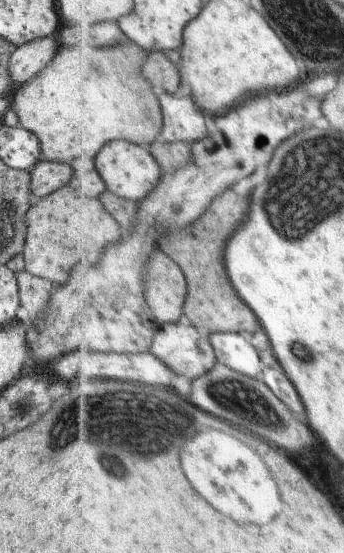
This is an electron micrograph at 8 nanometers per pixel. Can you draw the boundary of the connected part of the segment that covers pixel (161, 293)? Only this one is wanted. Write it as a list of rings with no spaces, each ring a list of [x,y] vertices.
[[[157,252],[149,260],[146,272],[148,306],[152,308],[156,322],[159,326],[177,323],[183,316],[187,298],[187,282],[183,270],[167,254]]]

